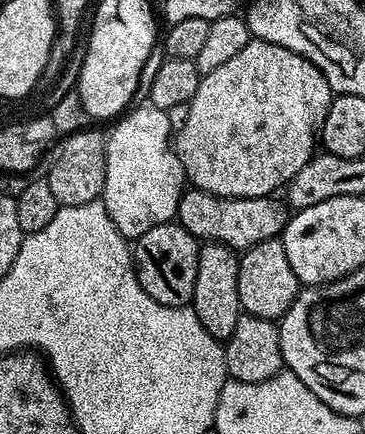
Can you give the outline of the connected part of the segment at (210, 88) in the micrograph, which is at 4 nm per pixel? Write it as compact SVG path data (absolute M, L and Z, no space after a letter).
M251 39L228 63L216 71L201 74L196 95L190 100L188 119L176 131L178 158L193 188L203 189L217 197L269 197L277 194L308 163L316 152L316 142L328 107L332 90L328 79L308 59L280 47Z

